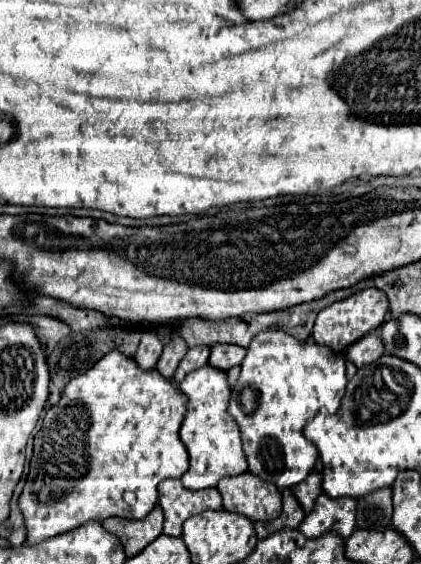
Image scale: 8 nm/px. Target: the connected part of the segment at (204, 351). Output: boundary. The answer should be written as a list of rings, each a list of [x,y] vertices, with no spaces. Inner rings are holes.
[[[198,345],[198,347],[190,347],[186,357],[180,361],[176,373],[174,373],[174,381],[180,383],[184,381],[184,377],[194,371],[194,369],[200,369],[202,365],[208,363],[208,357],[210,357],[210,347],[208,345]]]

